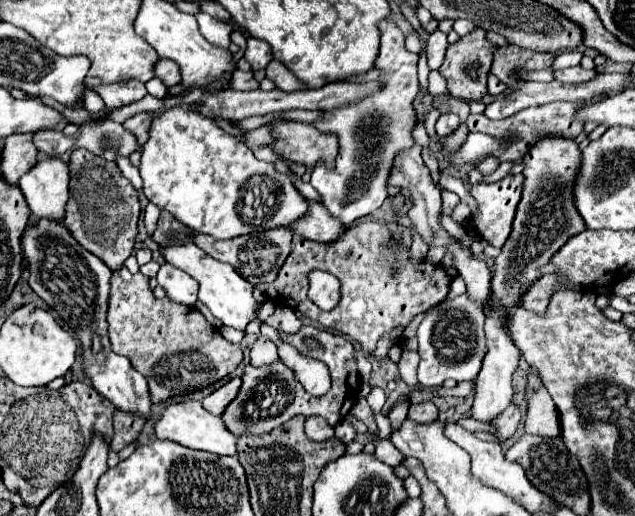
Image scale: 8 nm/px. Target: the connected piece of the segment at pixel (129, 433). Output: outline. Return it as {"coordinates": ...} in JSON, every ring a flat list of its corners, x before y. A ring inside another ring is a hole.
{"coordinates":[[116,409,114,411,114,437,110,447,114,451,120,451,126,443,136,441,136,437,140,435,144,425,144,415,142,413,130,413,130,411,122,411]]}

